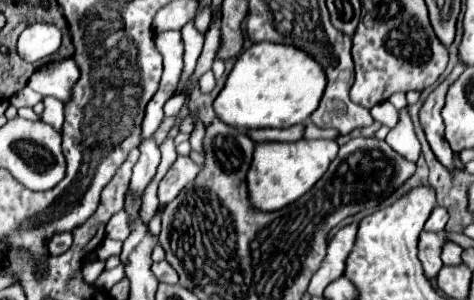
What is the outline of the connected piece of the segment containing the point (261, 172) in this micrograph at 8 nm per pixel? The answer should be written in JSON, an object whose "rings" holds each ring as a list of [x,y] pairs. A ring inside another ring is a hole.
{"rings":[[[298,140],[298,142],[262,142],[256,144],[254,158],[246,176],[248,198],[254,210],[274,212],[304,196],[328,170],[338,154],[336,140]]]}

